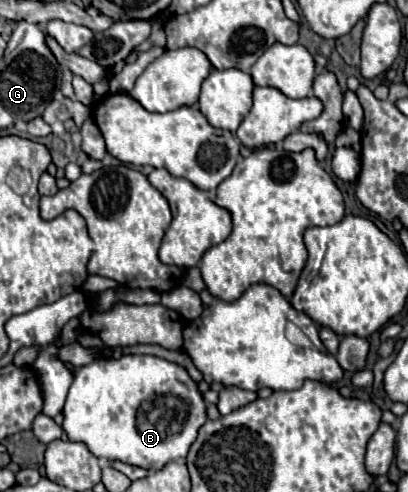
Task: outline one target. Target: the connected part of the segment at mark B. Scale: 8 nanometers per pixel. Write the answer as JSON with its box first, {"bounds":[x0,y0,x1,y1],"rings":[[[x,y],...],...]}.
{"bounds":[62,356,208,470],"rings":[[[158,356],[98,358],[76,370],[62,410],[62,428],[72,442],[84,442],[98,458],[122,460],[146,470],[164,468],[172,460],[186,458],[198,428],[208,420],[198,384],[184,374],[178,364]]]}

